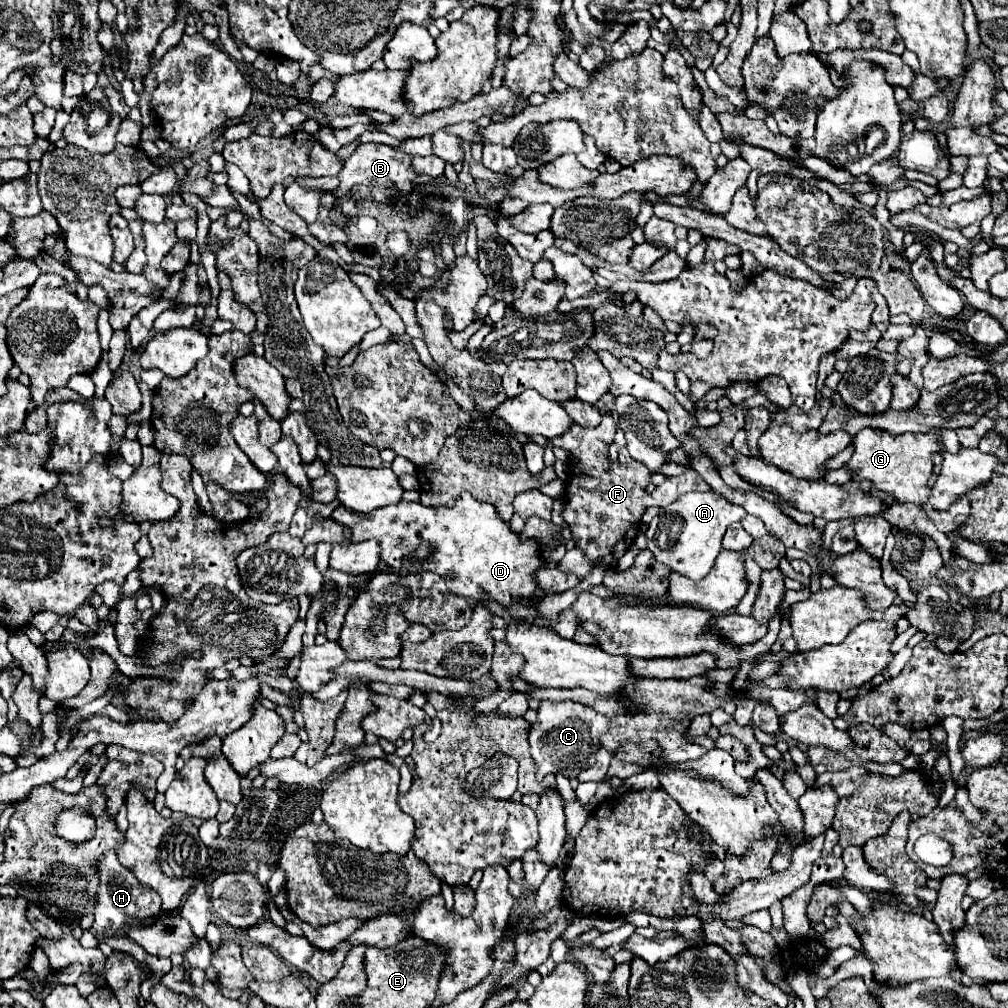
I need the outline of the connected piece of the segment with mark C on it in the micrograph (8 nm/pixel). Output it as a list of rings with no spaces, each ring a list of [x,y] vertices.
[[[543,701],[537,711],[537,723],[529,729],[529,747],[531,757],[537,763],[535,775],[543,779],[545,775],[561,773],[565,777],[577,777],[579,771],[593,765],[597,751],[601,749],[601,735],[609,731],[611,719],[603,713],[593,711],[591,707],[585,707],[581,703],[573,701]]]

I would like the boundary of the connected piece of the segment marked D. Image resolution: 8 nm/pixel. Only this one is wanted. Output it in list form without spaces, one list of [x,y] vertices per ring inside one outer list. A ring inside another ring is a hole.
[[[467,491],[459,495],[453,507],[425,507],[421,503],[399,501],[391,507],[379,507],[371,511],[371,515],[355,515],[355,511],[347,511],[347,507],[337,507],[331,513],[331,519],[351,529],[353,543],[375,539],[381,545],[381,559],[395,571],[401,571],[403,559],[411,555],[421,541],[427,541],[435,549],[431,559],[423,565],[409,563],[405,571],[433,571],[445,579],[447,589],[453,595],[475,597],[475,587],[483,587],[499,605],[503,605],[505,599],[515,603],[519,595],[535,595],[535,591],[539,591],[535,579],[535,573],[543,567],[539,543],[535,543],[535,539],[519,539],[519,533],[511,531],[509,523],[499,519],[499,513],[491,503],[481,503]]]

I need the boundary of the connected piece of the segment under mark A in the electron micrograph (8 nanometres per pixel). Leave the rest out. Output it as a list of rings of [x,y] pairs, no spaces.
[[[715,491],[685,493],[681,499],[665,507],[657,517],[653,517],[645,533],[649,539],[647,549],[671,571],[677,571],[691,581],[699,581],[711,571],[715,557],[721,551],[721,541],[727,527],[743,519],[745,515],[747,513],[743,507],[729,503],[727,499],[723,499],[723,495]]]

